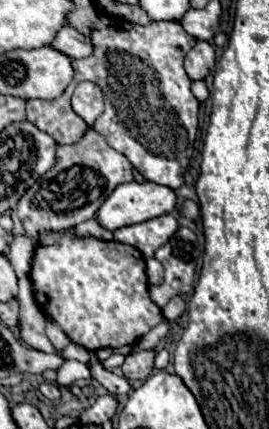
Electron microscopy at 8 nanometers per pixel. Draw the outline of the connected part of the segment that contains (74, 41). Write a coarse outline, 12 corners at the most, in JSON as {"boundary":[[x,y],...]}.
{"boundary":[[69,25],[57,33],[51,47],[73,59],[93,53],[89,37]]}

